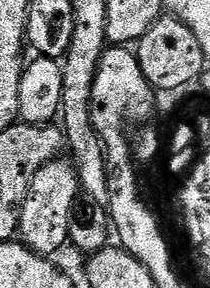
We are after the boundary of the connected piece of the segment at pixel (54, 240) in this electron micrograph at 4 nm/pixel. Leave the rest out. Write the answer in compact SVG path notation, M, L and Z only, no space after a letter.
M56 160L45 164L33 176L27 189L27 195L17 207L17 238L23 245L28 246L35 254L55 256L63 245L68 245L71 236L73 211L80 201L81 191L77 172L70 161Z

